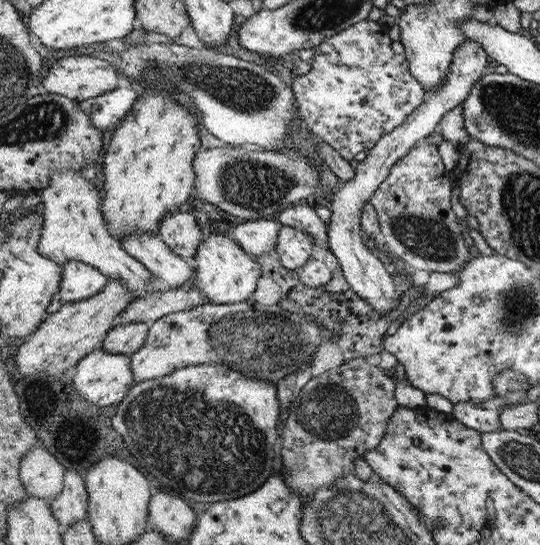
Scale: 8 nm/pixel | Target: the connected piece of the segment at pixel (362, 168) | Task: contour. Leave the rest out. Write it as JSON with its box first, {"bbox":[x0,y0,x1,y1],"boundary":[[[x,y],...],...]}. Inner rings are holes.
{"bbox":[326,39,488,315],"boundary":[[[472,39],[465,40],[464,44],[456,50],[450,74],[443,80],[442,87],[439,90],[426,91],[422,106],[402,126],[396,127],[394,131],[384,135],[375,144],[375,147],[367,152],[366,158],[357,164],[355,177],[340,183],[330,198],[330,202],[326,202],[331,210],[331,219],[327,230],[329,250],[338,258],[338,266],[350,288],[382,315],[398,306],[401,290],[396,286],[396,280],[387,271],[383,261],[364,244],[364,236],[361,232],[361,214],[364,205],[369,204],[371,196],[386,180],[392,166],[404,158],[412,147],[425,141],[425,138],[434,132],[436,124],[440,124],[442,118],[450,110],[466,100],[475,82],[484,74],[486,66],[488,66],[488,55],[484,47]]]}

